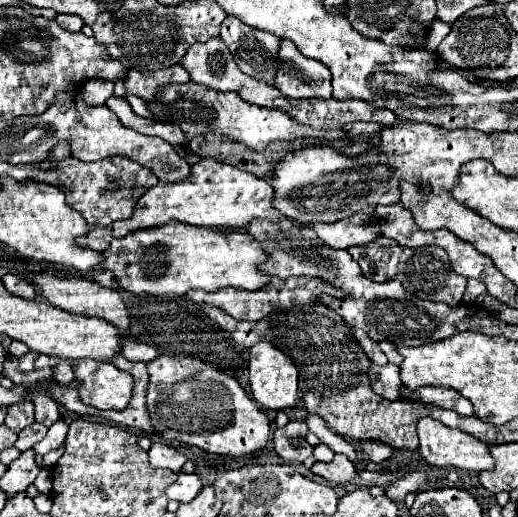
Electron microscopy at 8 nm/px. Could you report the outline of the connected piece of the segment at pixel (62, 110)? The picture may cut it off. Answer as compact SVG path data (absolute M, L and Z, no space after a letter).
M79 90L59 93L53 105L45 111L45 115L55 117L53 123L61 131L59 139L69 137L71 153L79 161L99 161L113 155L125 155L141 163L143 167L151 169L159 177L159 181L181 181L183 177L189 177L189 163L183 161L167 141L163 141L161 137L147 137L123 127L121 121L115 117L115 113L107 109L107 105L99 107L87 105Z

